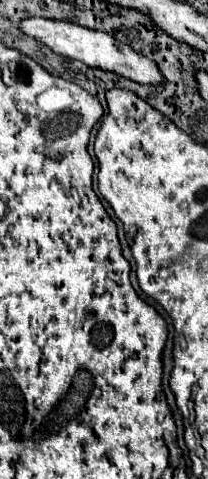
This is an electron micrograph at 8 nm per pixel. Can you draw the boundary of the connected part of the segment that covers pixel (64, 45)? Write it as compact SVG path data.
M23 18L19 22L19 30L25 36L31 36L39 42L43 42L45 46L49 46L55 54L71 58L71 60L79 60L91 68L101 68L101 70L109 70L115 72L123 78L135 80L139 84L161 84L161 72L157 70L155 62L137 54L131 46L117 42L111 34L101 32L101 30L91 30L85 26L77 26L75 22L67 22L67 20L49 20L49 18Z

